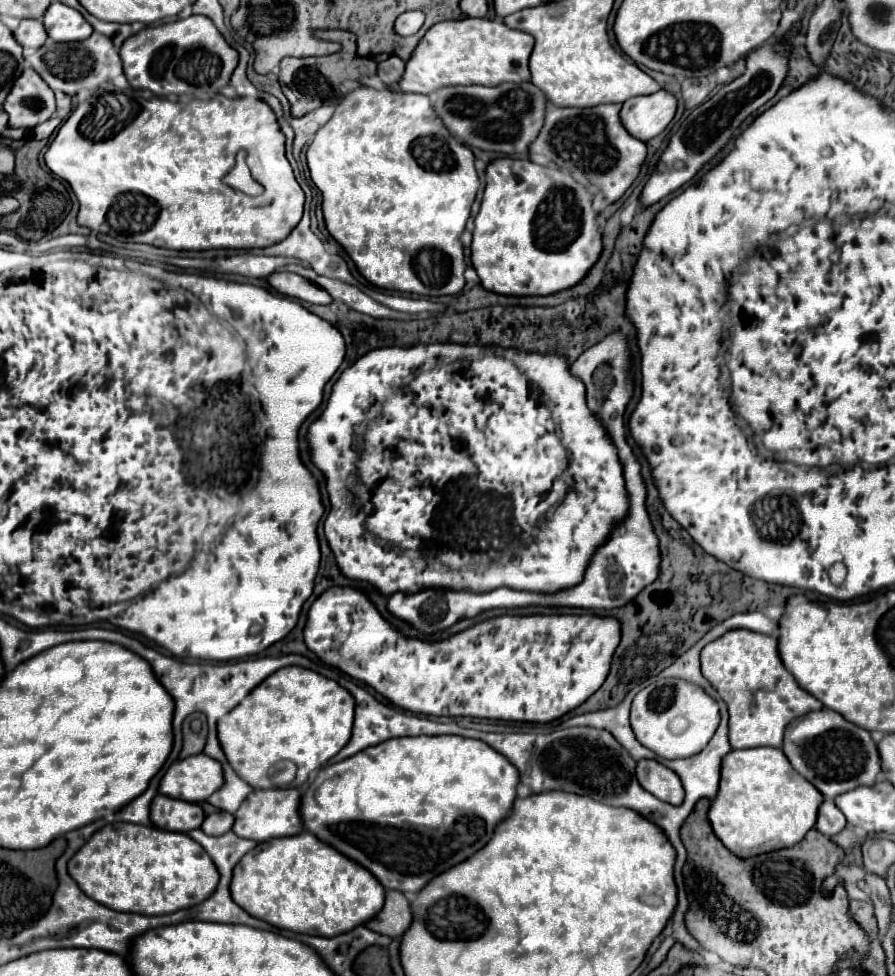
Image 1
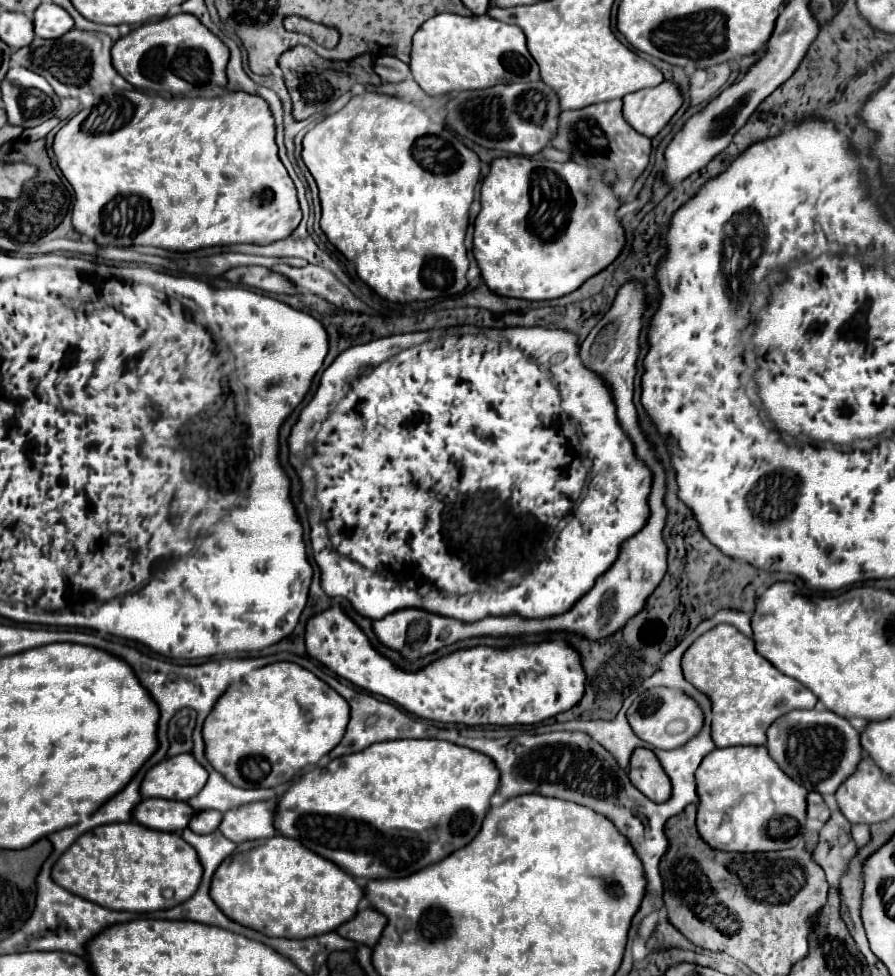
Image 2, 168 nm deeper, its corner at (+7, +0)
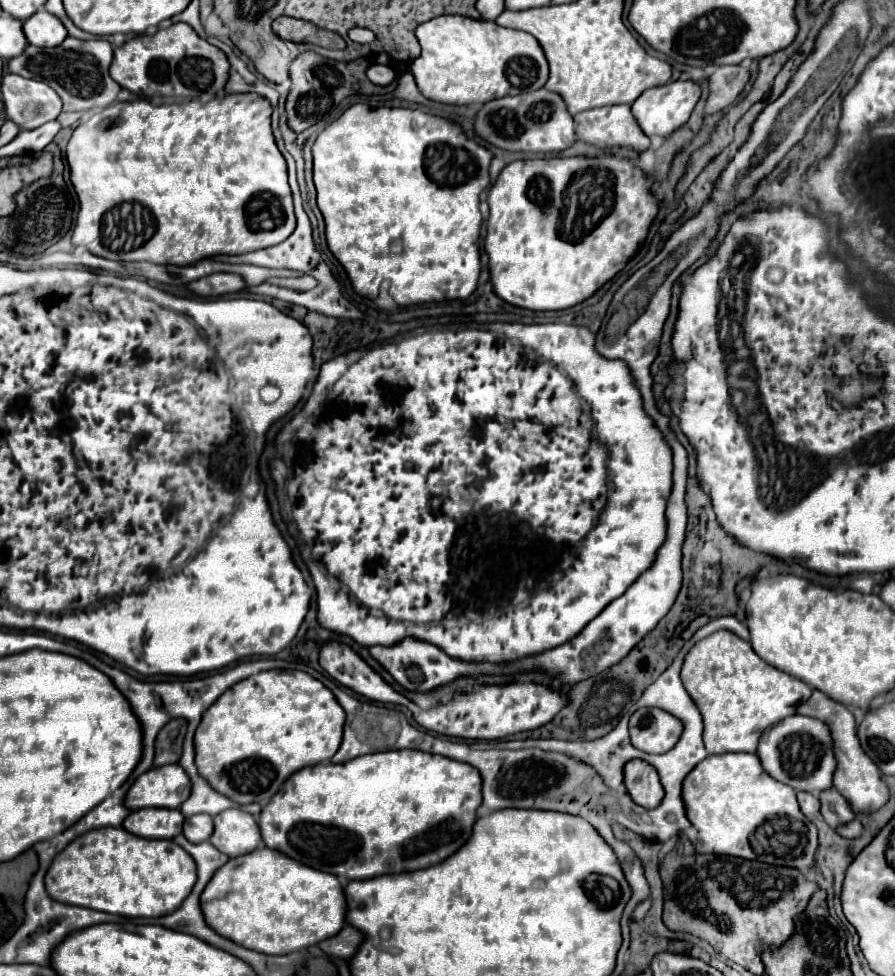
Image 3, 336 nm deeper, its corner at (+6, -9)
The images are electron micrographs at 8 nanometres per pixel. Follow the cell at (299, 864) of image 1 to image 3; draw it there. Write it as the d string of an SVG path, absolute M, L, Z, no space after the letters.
M256 848L244 856L230 858L204 888L200 904L206 922L220 936L226 936L240 946L264 954L290 954L310 948L314 944L320 944L324 938L338 934L346 922L344 888L336 876L312 870L310 866L304 866L300 862L292 862L292 858L268 848Z

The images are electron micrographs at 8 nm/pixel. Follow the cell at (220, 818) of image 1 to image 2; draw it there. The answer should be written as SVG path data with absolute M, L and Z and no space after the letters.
M199 811L193 815L189 827L199 833L199 835L205 835L205 833L211 833L219 827L221 823L221 813L219 811Z

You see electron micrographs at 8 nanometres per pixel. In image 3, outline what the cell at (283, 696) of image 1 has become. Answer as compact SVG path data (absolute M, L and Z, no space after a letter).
M266 670L228 688L202 716L194 736L198 772L210 786L238 804L268 804L276 790L296 770L330 760L342 742L346 712L334 694L316 678L300 670Z

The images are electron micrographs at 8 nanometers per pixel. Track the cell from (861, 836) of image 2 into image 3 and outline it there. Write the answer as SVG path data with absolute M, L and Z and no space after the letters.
M854 818L852 822L848 822L846 826L842 826L842 828L838 828L838 834L840 836L844 836L844 838L858 838L860 834L862 834L862 826L860 826L860 820L858 818Z

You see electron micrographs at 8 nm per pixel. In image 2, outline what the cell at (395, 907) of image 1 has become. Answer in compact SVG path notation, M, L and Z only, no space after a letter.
M367 907L363 911L359 911L351 921L347 921L345 925L341 925L335 931L341 937L345 937L345 939L351 939L355 943L373 947L379 941L379 937L381 937L381 931L385 927L385 921L387 919L381 913L377 913L375 909Z

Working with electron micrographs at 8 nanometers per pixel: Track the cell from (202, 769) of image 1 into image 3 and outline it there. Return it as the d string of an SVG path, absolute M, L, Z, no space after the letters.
M168 764L152 768L142 774L128 790L126 806L130 810L140 808L180 808L192 792L192 782L182 766Z

